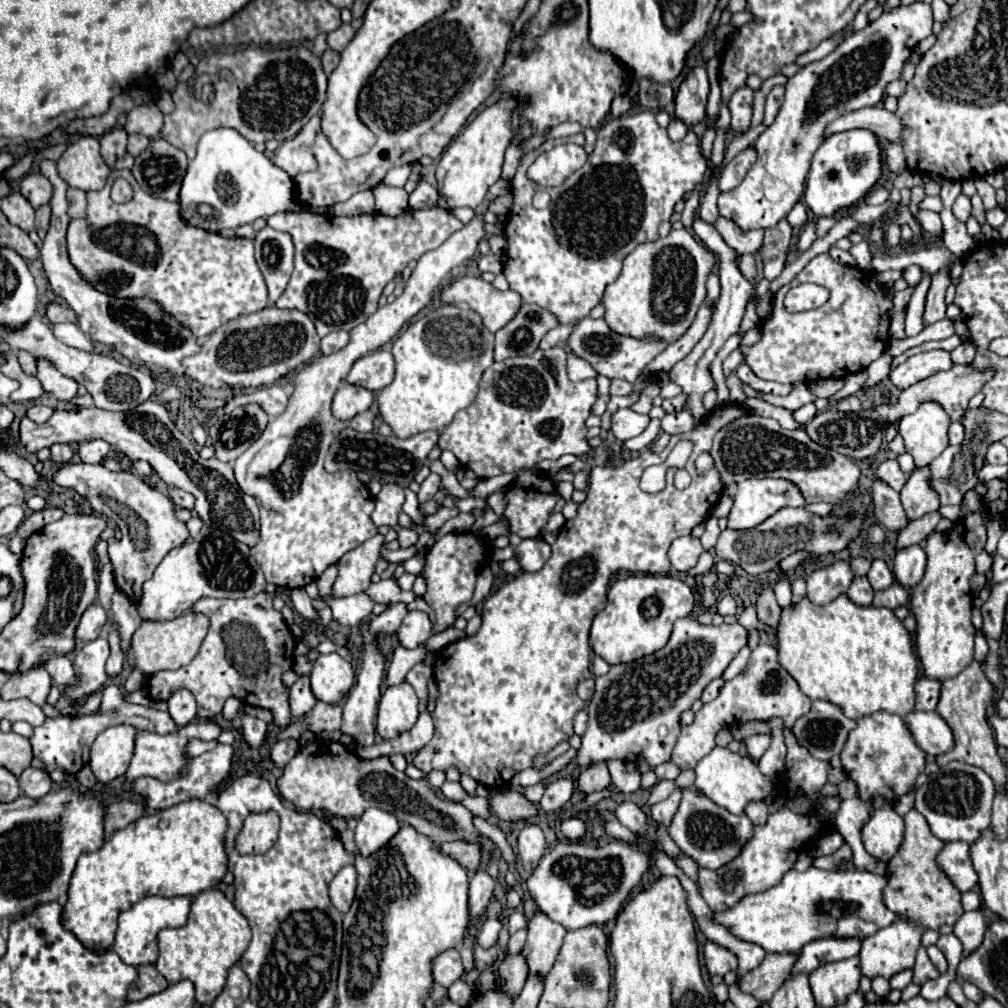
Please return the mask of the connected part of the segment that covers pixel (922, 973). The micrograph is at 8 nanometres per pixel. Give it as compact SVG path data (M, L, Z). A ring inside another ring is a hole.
M920 947L918 949L918 955L916 955L916 965L914 965L914 983L916 985L924 985L926 981L930 981L930 979L936 979L940 973L936 971L936 967L932 965L932 961L930 961L930 957L928 957L928 953L926 953L926 949L924 947Z

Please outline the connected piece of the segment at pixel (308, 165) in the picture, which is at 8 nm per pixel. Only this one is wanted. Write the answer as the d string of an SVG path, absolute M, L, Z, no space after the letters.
M316 115L306 123L306 127L294 139L286 139L274 151L274 163L292 177L296 177L298 173L316 171L316 157L312 155L312 143L318 133L318 127L320 117Z

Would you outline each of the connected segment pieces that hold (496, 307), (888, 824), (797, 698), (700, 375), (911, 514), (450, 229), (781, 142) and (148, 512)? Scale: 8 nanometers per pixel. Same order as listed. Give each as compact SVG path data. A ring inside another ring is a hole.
M464 275L448 283L440 291L440 299L442 303L454 305L462 301L468 303L470 309L474 309L482 317L490 333L496 333L498 329L508 325L522 305L520 295L516 295L514 291L498 291L490 283L482 281L482 277L472 275Z
M876 809L872 819L862 827L862 843L878 861L888 863L904 841L904 819L894 809Z
M760 643L752 649L750 661L746 669L736 675L732 681L726 681L720 695L704 703L696 713L692 725L682 725L680 739L672 751L672 761L684 771L694 769L696 763L714 749L714 737L722 727L734 727L740 723L748 723L752 719L768 721L770 717L782 717L786 727L792 727L794 721L810 711L810 699L800 691L798 683L788 675L788 671L778 663L778 649L768 643Z
M696 219L694 221L694 233L700 237L700 241L718 257L718 275L720 275L720 283L722 283L722 295L720 295L720 301L718 301L718 305L716 305L716 309L714 309L714 315L712 315L712 321L710 321L710 327L708 327L708 331L704 333L704 337L698 341L698 345L692 349L692 353L686 357L686 359L682 359L682 361L678 361L674 367L672 367L672 371L670 371L670 377L672 377L672 381L674 383L678 383L680 387L682 387L682 393L686 393L688 395L688 401L686 401L686 411L696 419L696 427L706 419L706 415L708 415L708 411L704 409L704 405L702 405L702 397L704 397L704 393L706 391L710 391L710 389L714 389L714 381L712 381L712 375L710 375L710 363L716 359L716 353L724 347L724 343L726 343L726 339L730 337L730 335L734 335L738 329L740 329L740 321L742 321L742 317L744 317L744 313L746 313L746 305L754 299L754 287L740 275L740 271L736 269L736 263L734 263L734 259L738 257L738 253L734 251L734 249L730 249L726 243L724 243L724 239L720 237L720 233L712 227L712 225L708 225L708 223L704 223L702 219Z
M928 467L916 469L910 475L910 479L906 481L906 485L900 491L900 499L902 499L902 507L908 515L908 521L916 521L916 519L924 517L926 513L932 513L932 511L940 509L938 495L930 487Z
M444 207L408 209L398 217L378 213L336 217L328 213L286 211L268 217L268 225L288 233L296 247L292 279L276 305L306 313L320 337L340 329L350 331L364 323L378 309L378 299L388 281L400 275L410 261L440 247L454 231L464 227Z
M916 1L908 7L898 5L890 11L884 11L876 21L870 21L862 31L854 31L850 37L846 37L830 55L826 55L820 61L814 61L806 67L802 67L796 75L792 75L786 83L786 99L774 119L774 123L756 139L756 163L748 169L744 181L730 193L720 195L718 209L720 215L726 219L732 219L742 231L752 229L770 229L776 227L778 221L782 221L788 211L802 199L804 195L804 183L810 171L810 161L816 153L816 149L822 145L824 127L828 123L836 121L840 115L862 109L862 107L876 107L882 103L886 95L886 85L892 81L902 79L902 69L908 63L912 51L916 45L932 35L932 7L924 1Z
M62 465L54 475L54 483L72 487L90 503L94 511L118 523L124 539L120 539L116 545L110 545L108 555L114 565L116 587L136 603L136 599L140 599L140 587L144 585L144 579L148 579L148 571L154 571L162 555L168 555L170 549L180 547L188 539L186 525L176 519L174 503L150 487L142 477L130 471L112 473L102 465Z

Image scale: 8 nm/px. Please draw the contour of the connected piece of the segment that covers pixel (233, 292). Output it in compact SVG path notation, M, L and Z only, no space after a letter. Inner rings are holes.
M128 169L114 171L106 187L100 191L88 191L88 209L84 219L72 219L68 227L68 253L72 265L80 275L92 283L98 291L114 297L150 297L162 305L164 311L174 315L180 323L188 325L196 337L208 337L216 327L236 319L240 315L250 315L262 311L268 305L268 291L264 277L254 259L252 239L224 239L218 233L204 231L200 227L186 225L180 217L180 205L164 199L150 197L140 189ZM116 177L124 177L132 189L134 197L128 203L116 205L110 199L110 185Z

